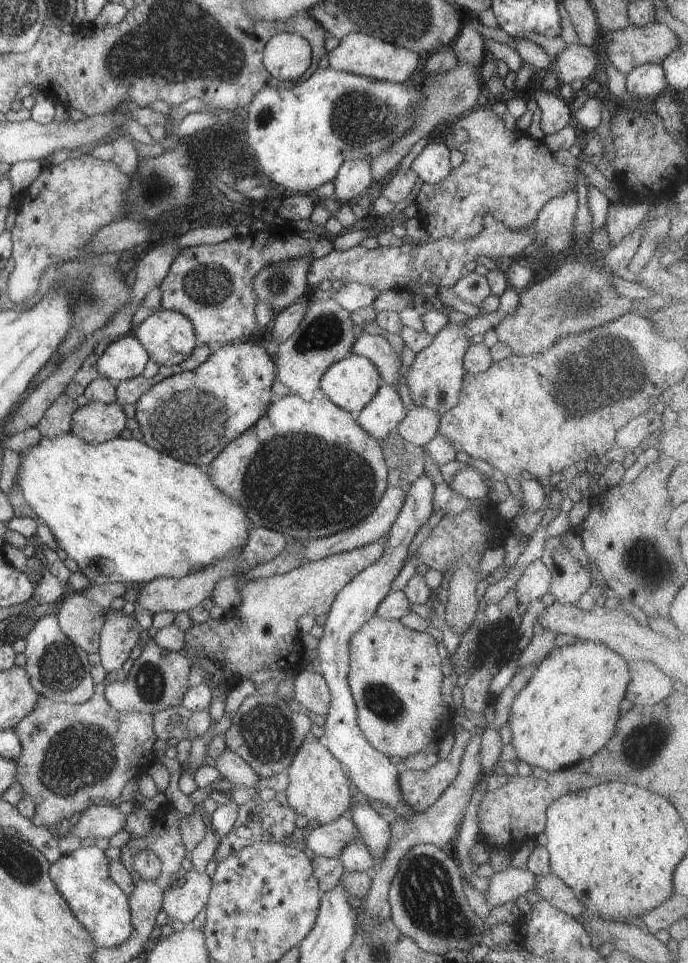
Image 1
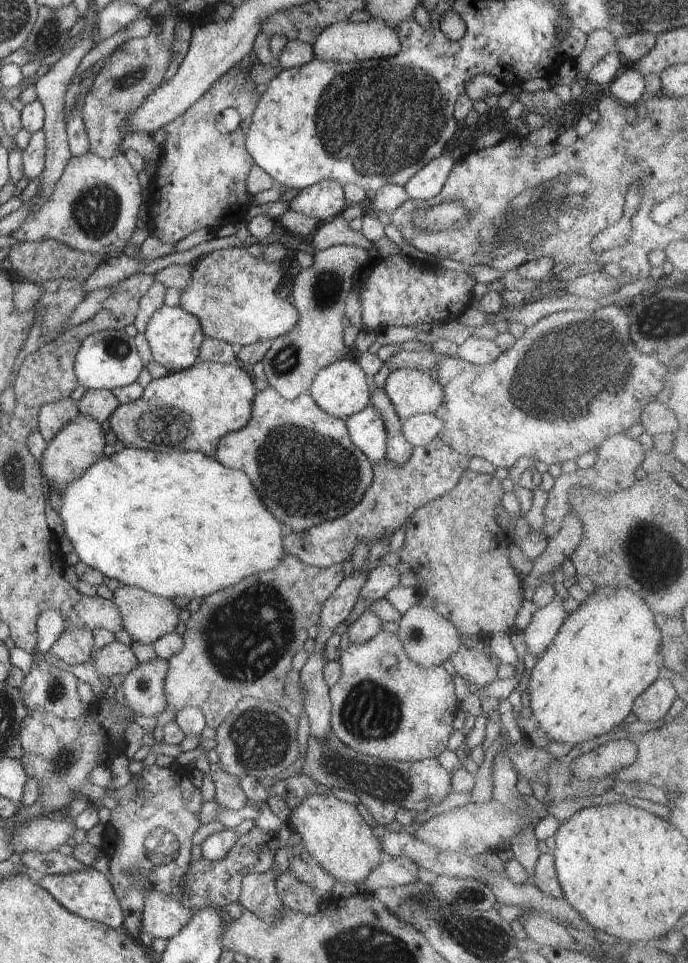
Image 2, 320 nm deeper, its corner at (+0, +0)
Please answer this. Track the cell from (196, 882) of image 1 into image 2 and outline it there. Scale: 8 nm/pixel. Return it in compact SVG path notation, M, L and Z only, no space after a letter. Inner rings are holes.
M162 889L158 892L149 892L145 896L145 905L141 918L141 932L150 934L152 938L170 940L191 919L193 909L186 908L177 896L168 895Z

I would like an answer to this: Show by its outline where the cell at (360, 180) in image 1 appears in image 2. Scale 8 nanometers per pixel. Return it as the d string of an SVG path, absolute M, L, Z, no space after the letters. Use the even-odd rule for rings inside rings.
M324 179L299 190L296 196L288 201L288 206L290 211L314 217L322 223L342 212L347 202L340 183Z

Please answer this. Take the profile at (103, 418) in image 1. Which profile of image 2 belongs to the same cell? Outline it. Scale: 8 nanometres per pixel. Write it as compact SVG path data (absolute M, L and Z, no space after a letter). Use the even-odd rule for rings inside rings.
M82 413L70 421L53 439L48 442L41 456L40 472L49 487L56 486L59 494L77 478L80 478L100 457L106 448L105 434L101 424Z

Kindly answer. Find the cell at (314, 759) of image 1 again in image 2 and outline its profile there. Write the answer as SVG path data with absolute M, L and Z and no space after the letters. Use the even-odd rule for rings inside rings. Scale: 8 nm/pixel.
M308 795L297 809L292 810L288 821L295 838L304 842L304 850L337 881L360 885L384 856L378 832L372 831L356 806L332 795Z

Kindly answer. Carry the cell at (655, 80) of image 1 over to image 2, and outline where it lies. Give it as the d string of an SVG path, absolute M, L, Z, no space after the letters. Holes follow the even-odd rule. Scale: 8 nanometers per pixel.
M624 69L612 79L608 90L625 106L637 106L647 96L645 76L638 69Z

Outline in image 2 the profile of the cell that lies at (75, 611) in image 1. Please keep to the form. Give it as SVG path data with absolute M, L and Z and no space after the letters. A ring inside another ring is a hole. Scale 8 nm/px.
M69 624L49 652L66 664L81 665L91 660L93 650L95 644L92 631Z

